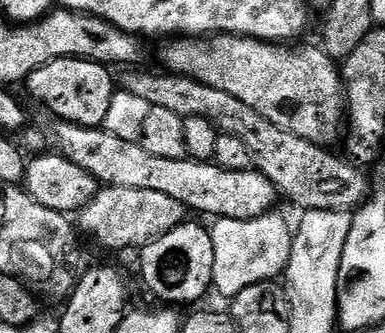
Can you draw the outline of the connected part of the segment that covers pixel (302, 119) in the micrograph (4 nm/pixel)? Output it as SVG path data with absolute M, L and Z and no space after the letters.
M225 34L180 36L167 43L170 45L166 48L166 60L171 73L190 76L216 90L224 90L224 94L232 94L232 98L240 98L244 106L252 106L272 126L280 126L280 130L313 144L334 146L343 139L347 119L342 73L321 46L313 48L306 43L291 46Z

